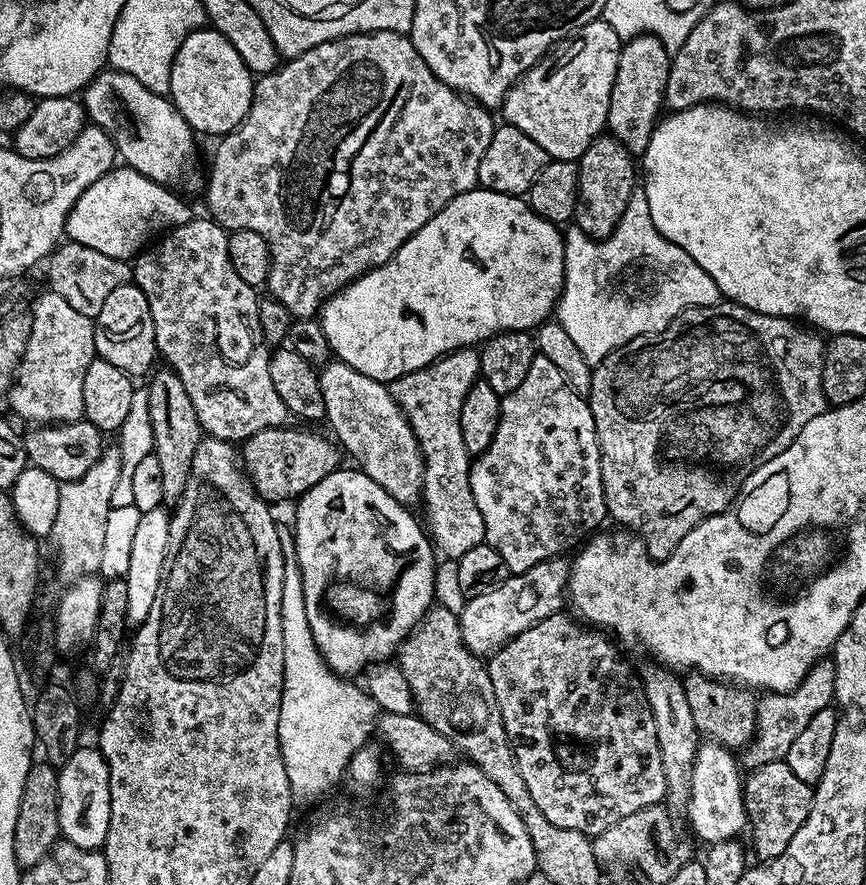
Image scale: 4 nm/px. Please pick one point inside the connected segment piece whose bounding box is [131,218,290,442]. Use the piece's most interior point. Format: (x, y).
(206, 327)

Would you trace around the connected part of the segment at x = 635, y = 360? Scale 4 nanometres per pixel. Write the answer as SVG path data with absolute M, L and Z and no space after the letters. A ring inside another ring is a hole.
M731 302L711 304L705 308L687 308L673 318L666 330L655 332L653 336L639 336L626 346L618 346L618 350L606 354L606 358L602 358L602 362L593 367L592 385L586 399L594 414L608 516L639 536L653 560L666 559L678 546L678 542L682 542L682 538L686 538L686 534L694 530L694 526L714 514L726 511L739 496L745 478L758 466L770 462L770 458L778 458L778 454L782 454L782 450L786 450L786 446L790 446L790 442L798 438L802 426L806 426L810 418L818 418L818 414L826 410L822 386L825 341L819 340L815 331L799 326L804 327L795 319L762 314Z

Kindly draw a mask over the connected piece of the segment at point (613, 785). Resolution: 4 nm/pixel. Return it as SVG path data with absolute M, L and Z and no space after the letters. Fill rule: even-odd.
M558 611L518 634L487 657L486 667L522 782L526 782L534 806L554 826L566 826L566 830L578 830L591 838L629 814L661 803L670 789L662 766L662 750L658 750L654 714L650 714L639 675L612 645L611 635L564 615Z

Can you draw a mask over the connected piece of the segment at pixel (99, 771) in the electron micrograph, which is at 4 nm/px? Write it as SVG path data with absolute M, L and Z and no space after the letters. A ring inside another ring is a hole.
M81 746L74 754L70 754L70 762L59 769L58 778L58 818L60 819L60 835L65 841L79 848L103 849L104 839L110 826L110 770L108 761L99 747Z

